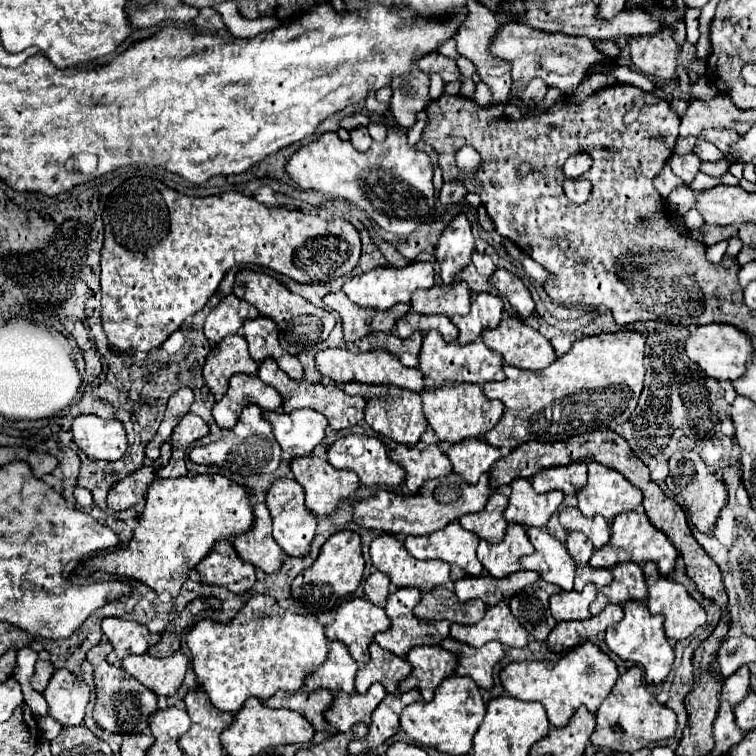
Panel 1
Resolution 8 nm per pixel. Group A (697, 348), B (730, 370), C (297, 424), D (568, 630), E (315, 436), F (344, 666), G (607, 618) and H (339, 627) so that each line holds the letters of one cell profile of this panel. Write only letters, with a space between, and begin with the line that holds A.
A B
C E
D G
F
H

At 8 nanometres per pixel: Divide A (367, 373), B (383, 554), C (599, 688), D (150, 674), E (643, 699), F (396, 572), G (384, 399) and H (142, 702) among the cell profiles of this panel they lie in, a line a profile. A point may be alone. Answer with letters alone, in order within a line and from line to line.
A
B F
C
D
E
G
H

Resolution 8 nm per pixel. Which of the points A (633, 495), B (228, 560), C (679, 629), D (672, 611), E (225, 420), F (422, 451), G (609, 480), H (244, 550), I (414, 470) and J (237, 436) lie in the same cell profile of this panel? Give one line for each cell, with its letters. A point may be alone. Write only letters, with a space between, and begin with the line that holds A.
A G
B
C D
E
F I
H
J

